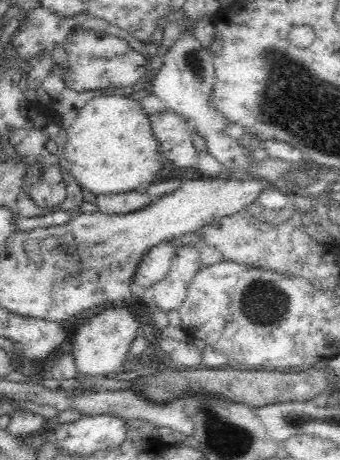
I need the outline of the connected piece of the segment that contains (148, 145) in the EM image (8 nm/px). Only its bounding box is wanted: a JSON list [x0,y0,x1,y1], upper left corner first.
[63,93,197,194]

